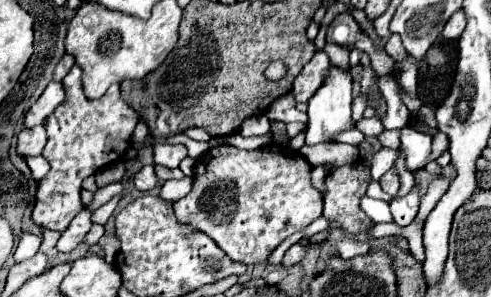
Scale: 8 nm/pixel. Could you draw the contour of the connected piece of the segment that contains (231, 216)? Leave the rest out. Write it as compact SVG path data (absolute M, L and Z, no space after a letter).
M228 144L210 148L204 156L196 160L194 166L194 186L188 196L174 204L174 214L178 222L190 224L204 234L208 234L228 258L244 264L264 264L268 254L294 232L304 230L316 218L322 216L322 194L310 182L312 166L308 160L282 144L268 144L258 150L240 150Z

